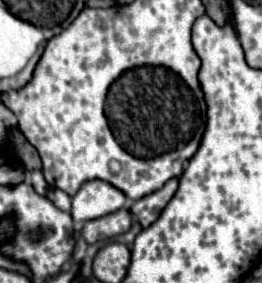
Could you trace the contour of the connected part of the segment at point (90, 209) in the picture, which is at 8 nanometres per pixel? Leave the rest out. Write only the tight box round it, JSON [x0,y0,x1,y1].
[73,179,127,221]

